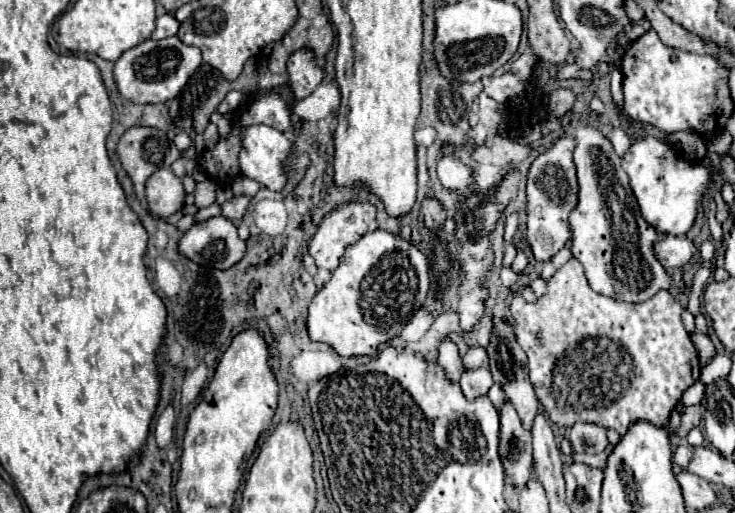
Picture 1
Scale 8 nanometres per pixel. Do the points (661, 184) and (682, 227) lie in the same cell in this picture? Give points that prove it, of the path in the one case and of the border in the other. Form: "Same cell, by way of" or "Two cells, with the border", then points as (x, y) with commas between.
Same cell, by way of (660, 209), (682, 220)

